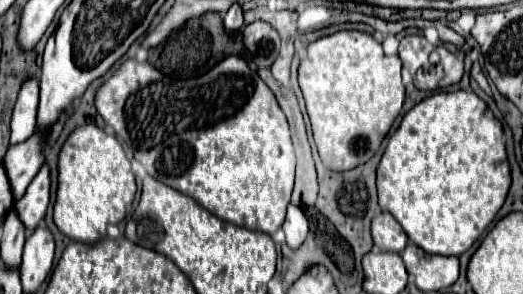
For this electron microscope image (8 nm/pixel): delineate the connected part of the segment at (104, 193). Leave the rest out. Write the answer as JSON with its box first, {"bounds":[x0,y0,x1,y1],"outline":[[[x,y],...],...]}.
{"bounds":[53,124,135,244],"outline":[[[95,124],[75,128],[57,156],[57,200],[53,206],[55,226],[71,240],[95,244],[107,236],[109,224],[119,224],[135,198],[135,176],[121,142]]]}

